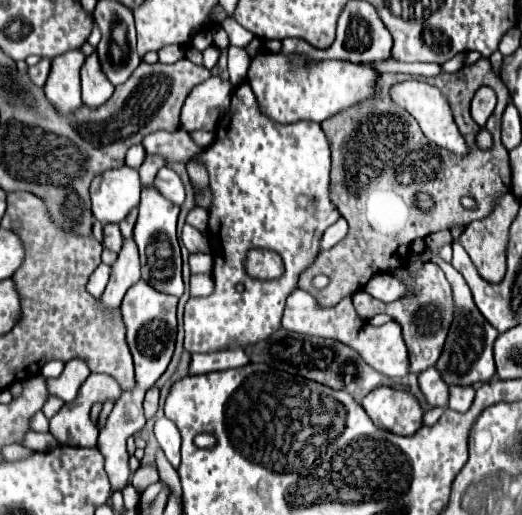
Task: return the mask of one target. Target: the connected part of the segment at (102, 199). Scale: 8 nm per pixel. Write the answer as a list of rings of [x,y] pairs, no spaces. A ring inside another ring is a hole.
[[[134,168],[108,170],[90,186],[92,212],[102,224],[120,224],[140,202],[140,176]]]

